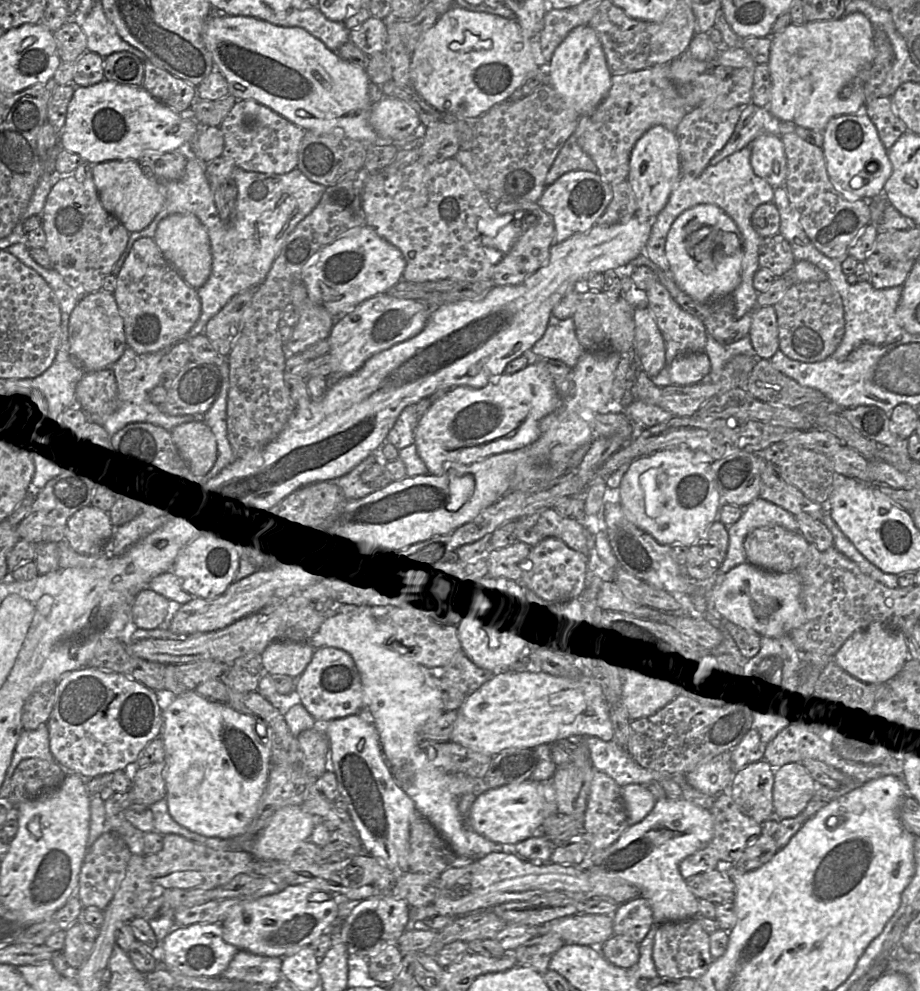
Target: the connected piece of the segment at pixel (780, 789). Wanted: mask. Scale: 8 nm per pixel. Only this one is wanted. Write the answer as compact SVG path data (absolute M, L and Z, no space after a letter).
M789 763L775 771L773 807L781 819L800 815L814 797L818 784L802 763Z

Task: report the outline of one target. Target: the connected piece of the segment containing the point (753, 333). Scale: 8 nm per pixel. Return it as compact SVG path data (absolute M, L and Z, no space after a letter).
M774 306L756 308L749 337L758 359L770 360L779 350L778 322Z

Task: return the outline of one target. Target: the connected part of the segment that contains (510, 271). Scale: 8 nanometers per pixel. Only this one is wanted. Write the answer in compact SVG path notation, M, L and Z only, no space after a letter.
M499 201L495 210L498 214L513 215L513 219L519 222L519 235L510 251L492 268L491 280L494 286L518 285L548 261L554 239L554 223L537 202Z

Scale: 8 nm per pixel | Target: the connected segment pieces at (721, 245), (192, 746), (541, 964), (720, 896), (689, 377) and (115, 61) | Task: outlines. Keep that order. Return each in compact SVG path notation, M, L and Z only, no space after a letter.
M697 205L680 214L667 235L665 253L676 285L699 303L732 295L740 284L743 238L734 221L715 205Z
M192 690L178 695L162 711L162 717L163 777L170 816L205 837L230 839L243 834L257 811L270 773L271 745L265 726Z
M549 932L526 941L514 950L514 955L517 964L544 974L549 969L552 956L565 944L560 935Z
M711 870L696 874L686 879L689 890L698 898L706 899L714 904L735 904L736 885L726 873Z
M705 352L677 355L669 367L672 385L687 386L701 382L711 371L711 363Z
M127 51L115 52L103 59L104 80L130 86L142 86L143 62Z

